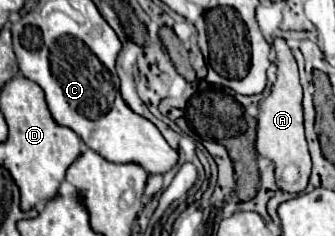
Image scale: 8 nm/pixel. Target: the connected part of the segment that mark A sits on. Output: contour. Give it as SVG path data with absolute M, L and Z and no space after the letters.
M277 37L273 41L275 53L277 53L277 81L271 87L271 93L263 99L259 105L259 117L257 117L257 153L261 157L267 157L275 163L275 177L277 187L287 193L301 193L307 187L309 175L311 175L311 157L307 151L307 141L303 135L303 89L299 83L297 63L287 47L285 39Z

